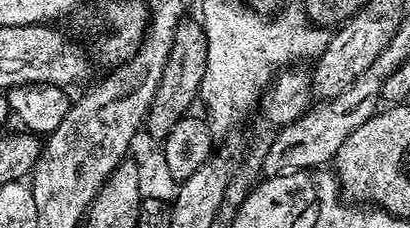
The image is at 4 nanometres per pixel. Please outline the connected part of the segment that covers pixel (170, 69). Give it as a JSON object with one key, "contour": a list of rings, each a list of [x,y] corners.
{"contour":[[[186,17],[175,25],[175,45],[169,50],[169,60],[163,69],[163,77],[159,81],[159,89],[149,106],[147,130],[152,137],[165,140],[167,133],[184,115],[190,114],[189,107],[198,102],[198,91],[207,70],[207,33],[200,18]]]}

